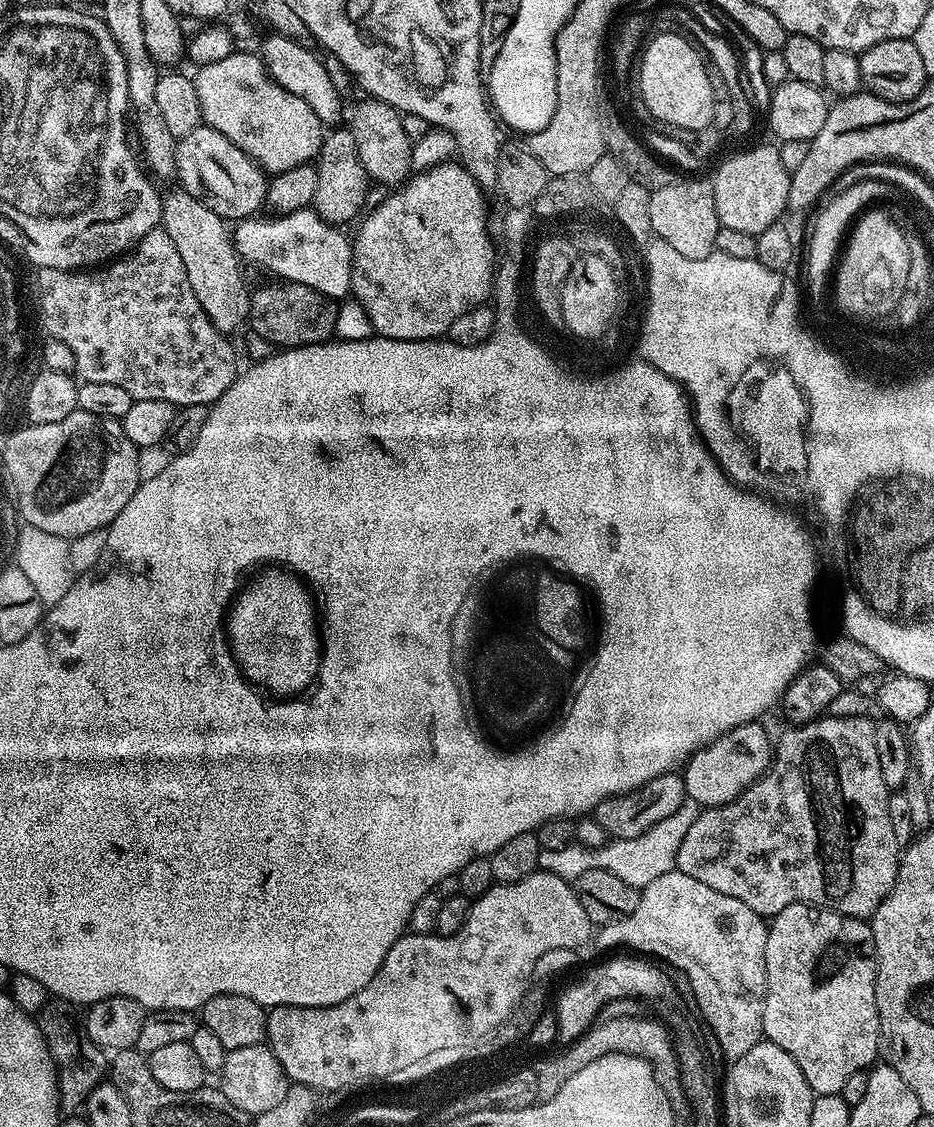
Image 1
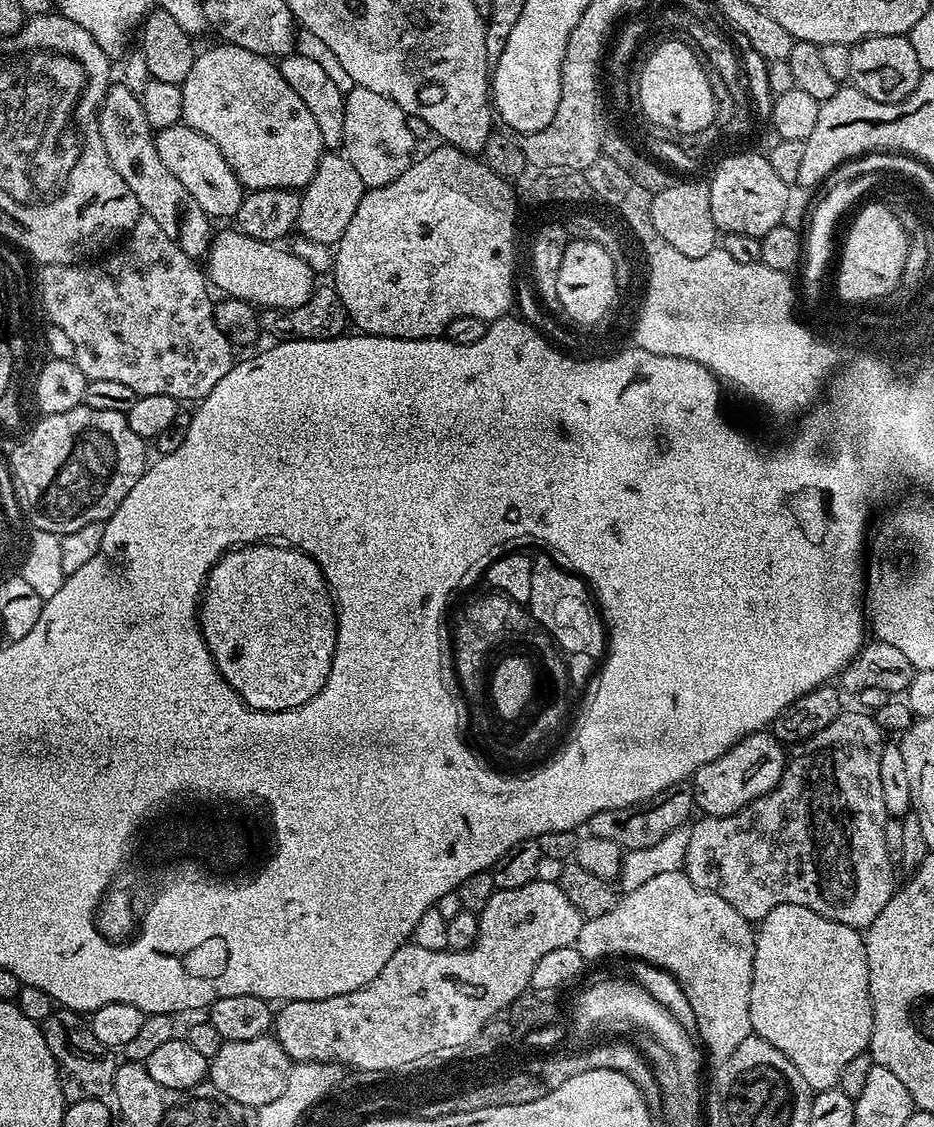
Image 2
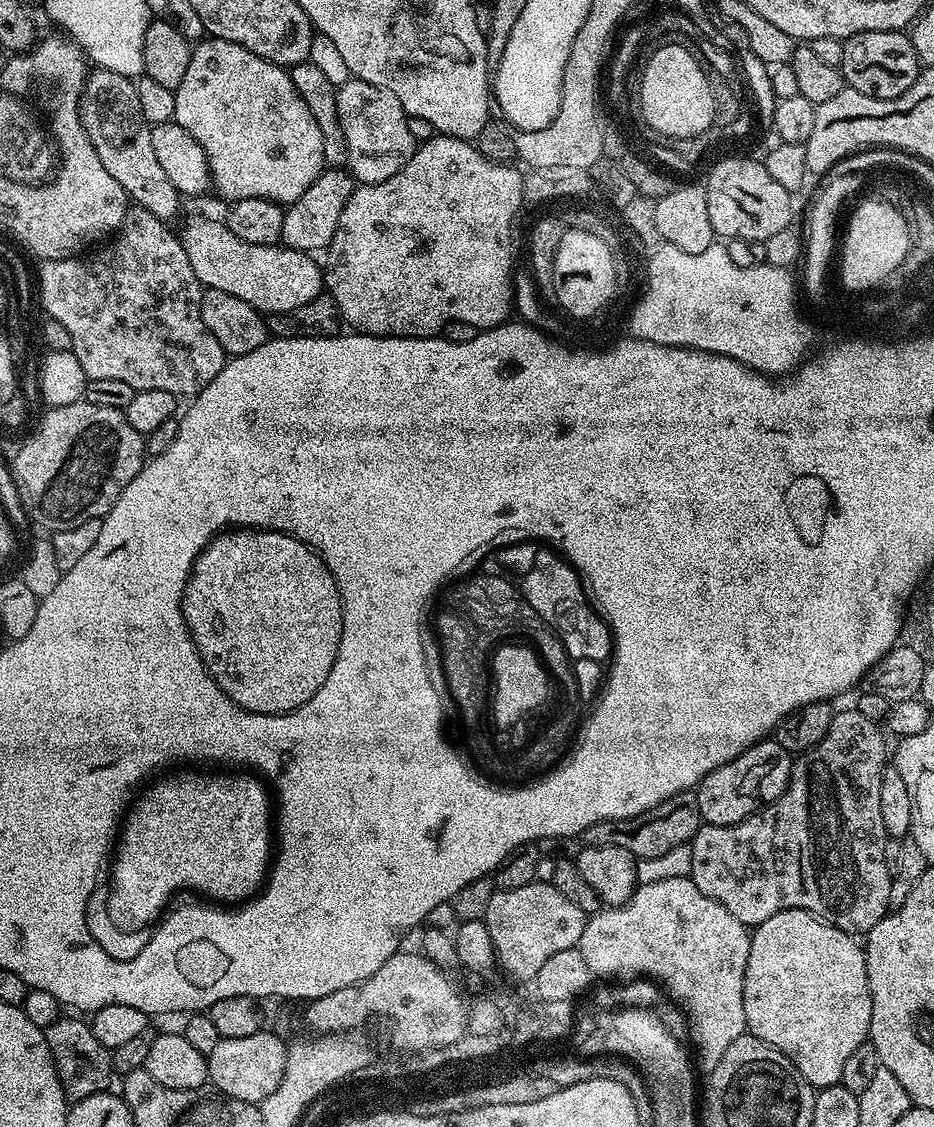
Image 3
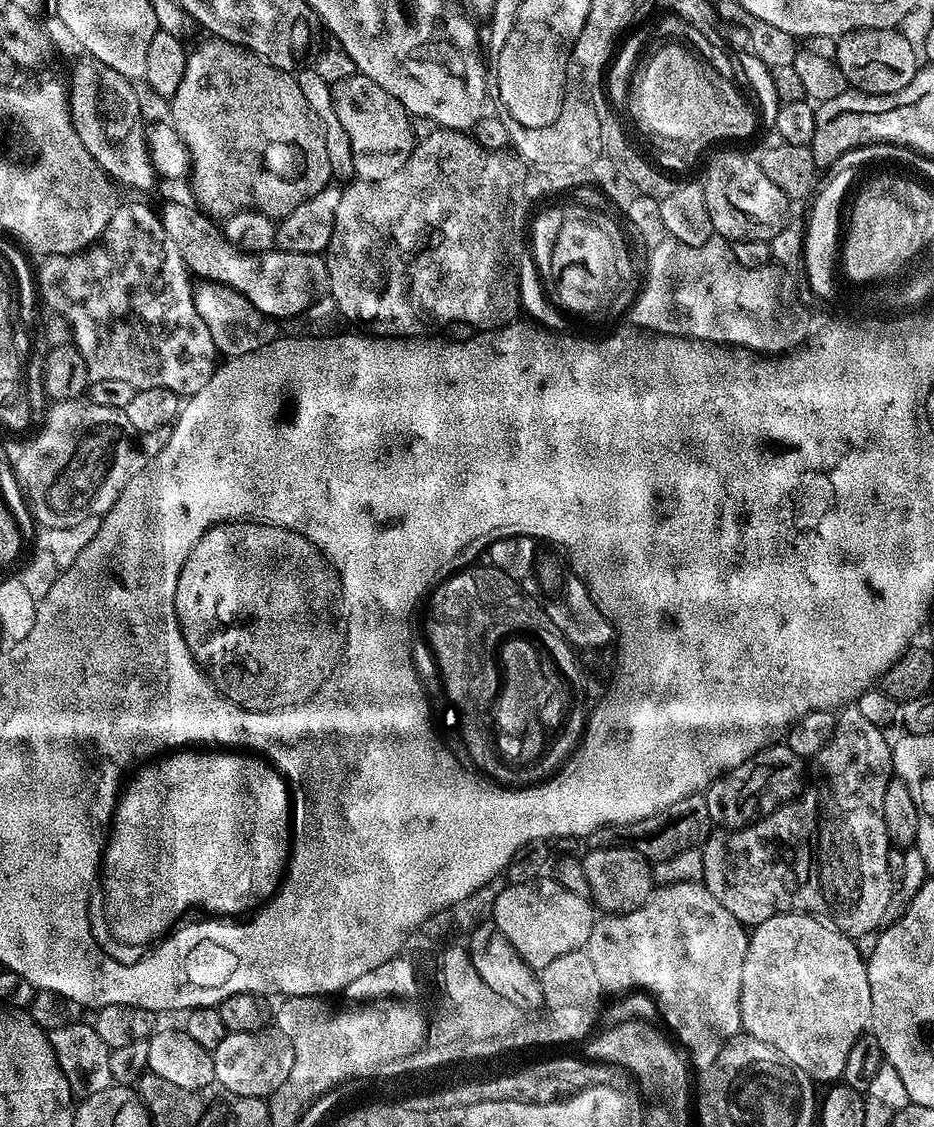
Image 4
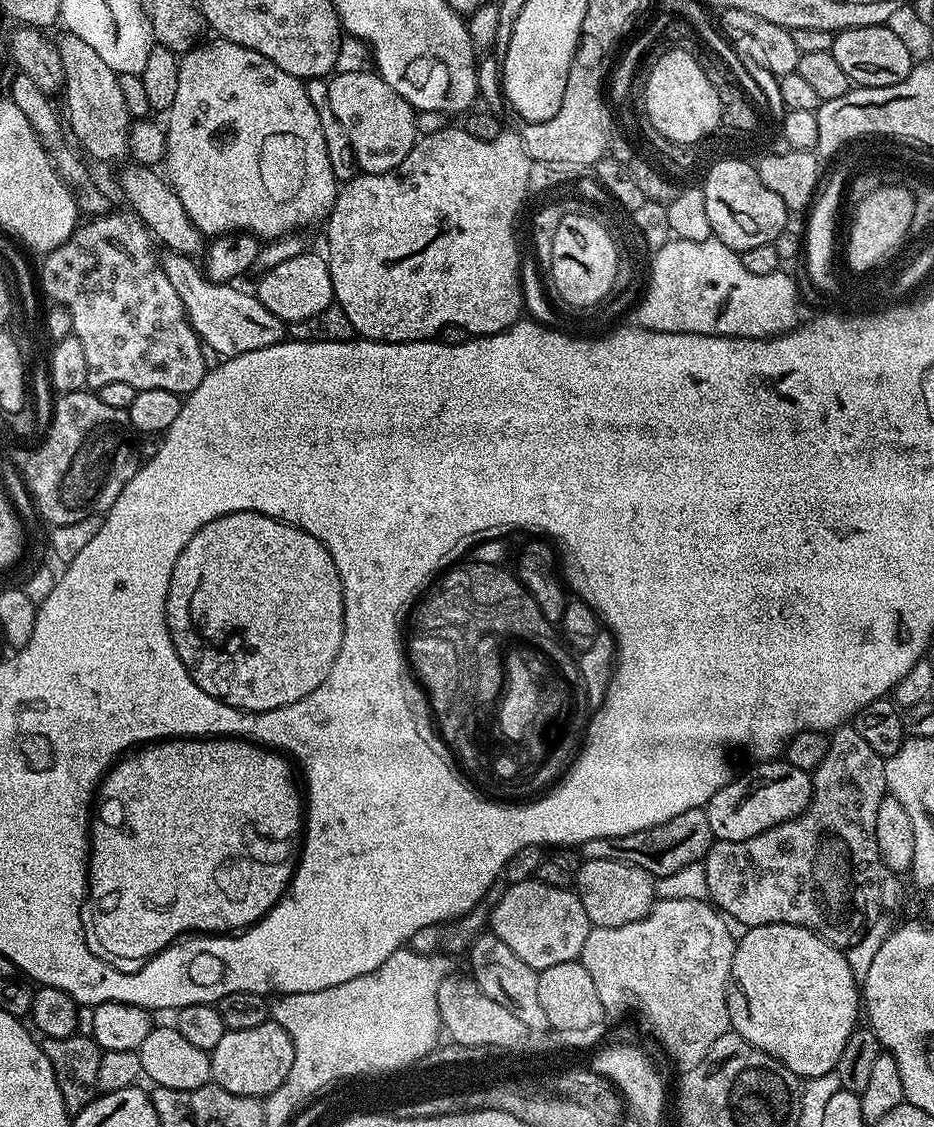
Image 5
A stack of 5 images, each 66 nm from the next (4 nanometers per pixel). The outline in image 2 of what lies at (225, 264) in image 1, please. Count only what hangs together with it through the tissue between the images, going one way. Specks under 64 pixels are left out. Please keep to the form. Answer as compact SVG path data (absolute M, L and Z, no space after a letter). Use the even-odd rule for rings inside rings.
M123 82L113 83L100 106L98 119L102 142L106 146L106 154L114 166L114 170L118 170L118 174L122 174L122 182L126 182L126 186L130 186L130 190L134 190L134 198L138 198L141 209L147 216L154 218L154 222L158 222L158 226L162 226L162 230L166 230L166 234L170 234L170 238L176 241L176 245L187 256L203 257L207 253L214 235L214 228L208 225L210 217L207 212L202 210L202 206L198 206L198 202L190 194L190 190L186 190L186 186L182 186L182 182L178 182L178 178L174 178L174 174L170 174L170 170L166 170L166 166L162 166L162 158L158 158L156 149L154 129L146 122L146 114L142 114L139 95L129 90Z

